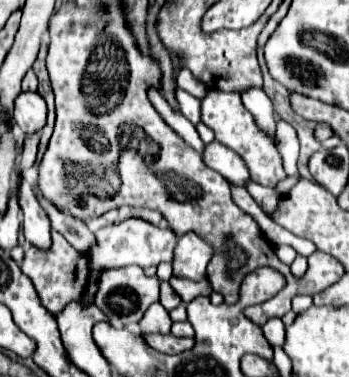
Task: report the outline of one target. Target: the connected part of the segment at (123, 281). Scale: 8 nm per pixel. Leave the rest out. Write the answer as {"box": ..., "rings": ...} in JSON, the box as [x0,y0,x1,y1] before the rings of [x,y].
{"box":[95,266,159,332],"rings":[[[125,266],[115,270],[105,270],[99,278],[99,292],[95,296],[95,304],[107,314],[109,322],[115,328],[129,328],[131,332],[139,332],[139,320],[145,310],[159,300],[159,284],[157,276],[145,276],[139,266]]]}

